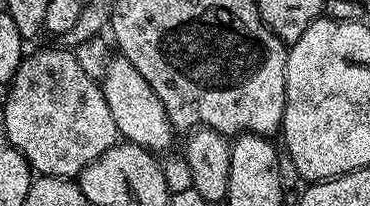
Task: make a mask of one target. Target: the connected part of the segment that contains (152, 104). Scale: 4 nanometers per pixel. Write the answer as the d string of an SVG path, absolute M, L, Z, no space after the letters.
M116 55L109 60L106 75L102 79L102 88L106 104L110 106L110 116L114 119L116 132L125 142L140 145L156 155L168 151L163 149L171 147L174 130L166 115L166 107L162 107L162 101L158 99L158 95L154 95L154 87L150 87L150 83L142 79L138 67L134 67L130 59Z

